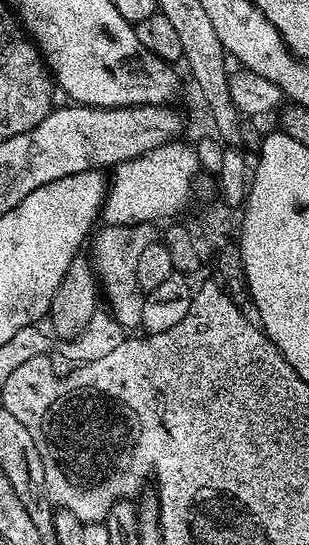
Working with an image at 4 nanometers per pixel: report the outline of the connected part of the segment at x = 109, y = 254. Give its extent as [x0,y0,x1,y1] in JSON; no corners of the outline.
[90,222,162,329]

